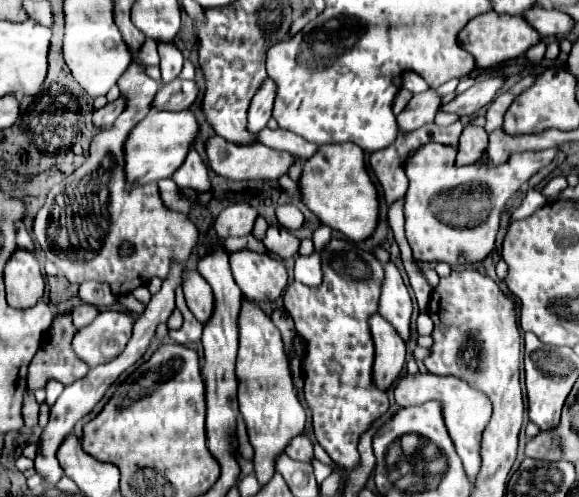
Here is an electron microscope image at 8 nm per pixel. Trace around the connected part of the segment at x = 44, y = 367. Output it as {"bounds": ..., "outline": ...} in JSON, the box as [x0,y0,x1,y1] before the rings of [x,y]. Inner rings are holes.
{"bounds":[28,315,90,389],"outline":[[[70,315],[60,317],[50,331],[46,331],[42,345],[28,367],[28,389],[44,389],[48,379],[56,379],[62,385],[72,385],[84,377],[90,369],[72,353],[70,341],[76,329],[72,329]]]}

